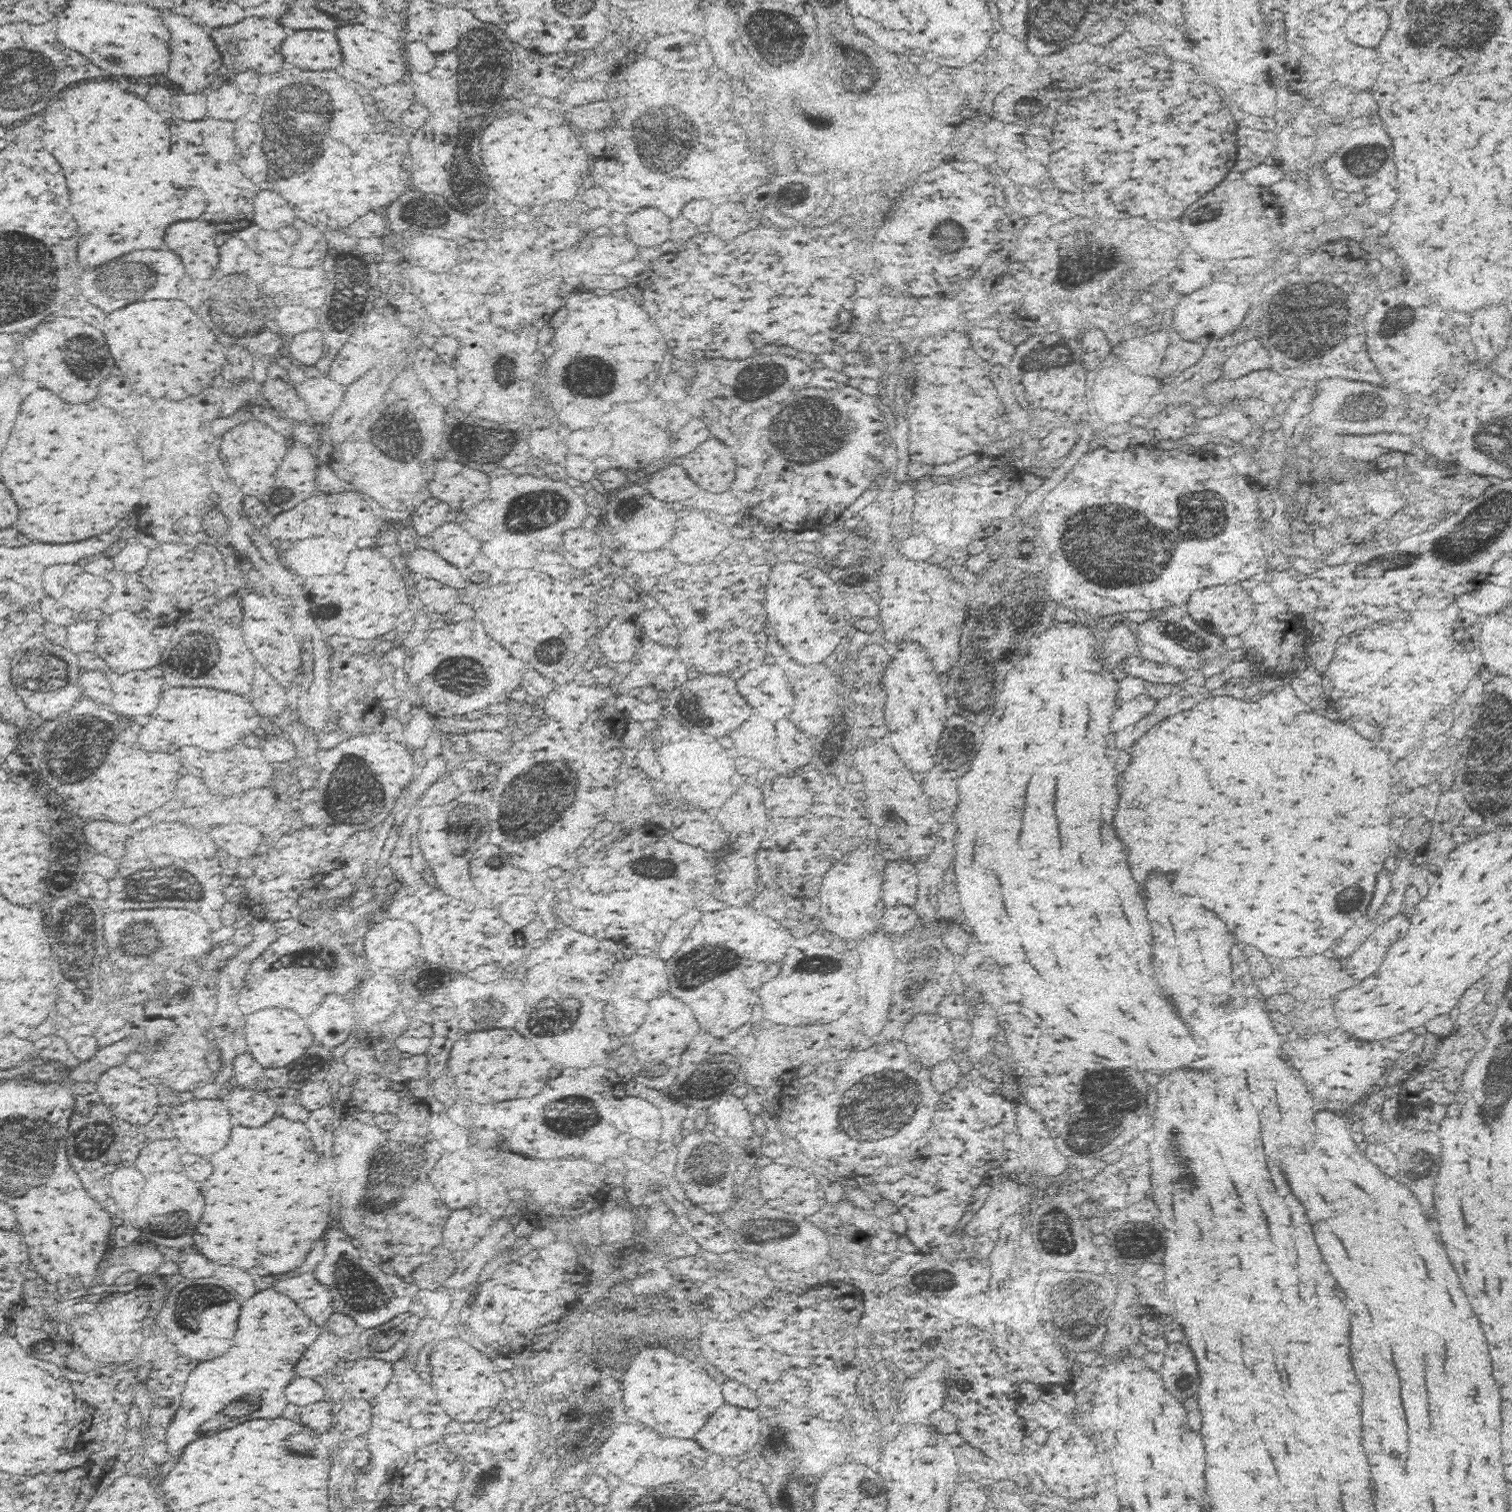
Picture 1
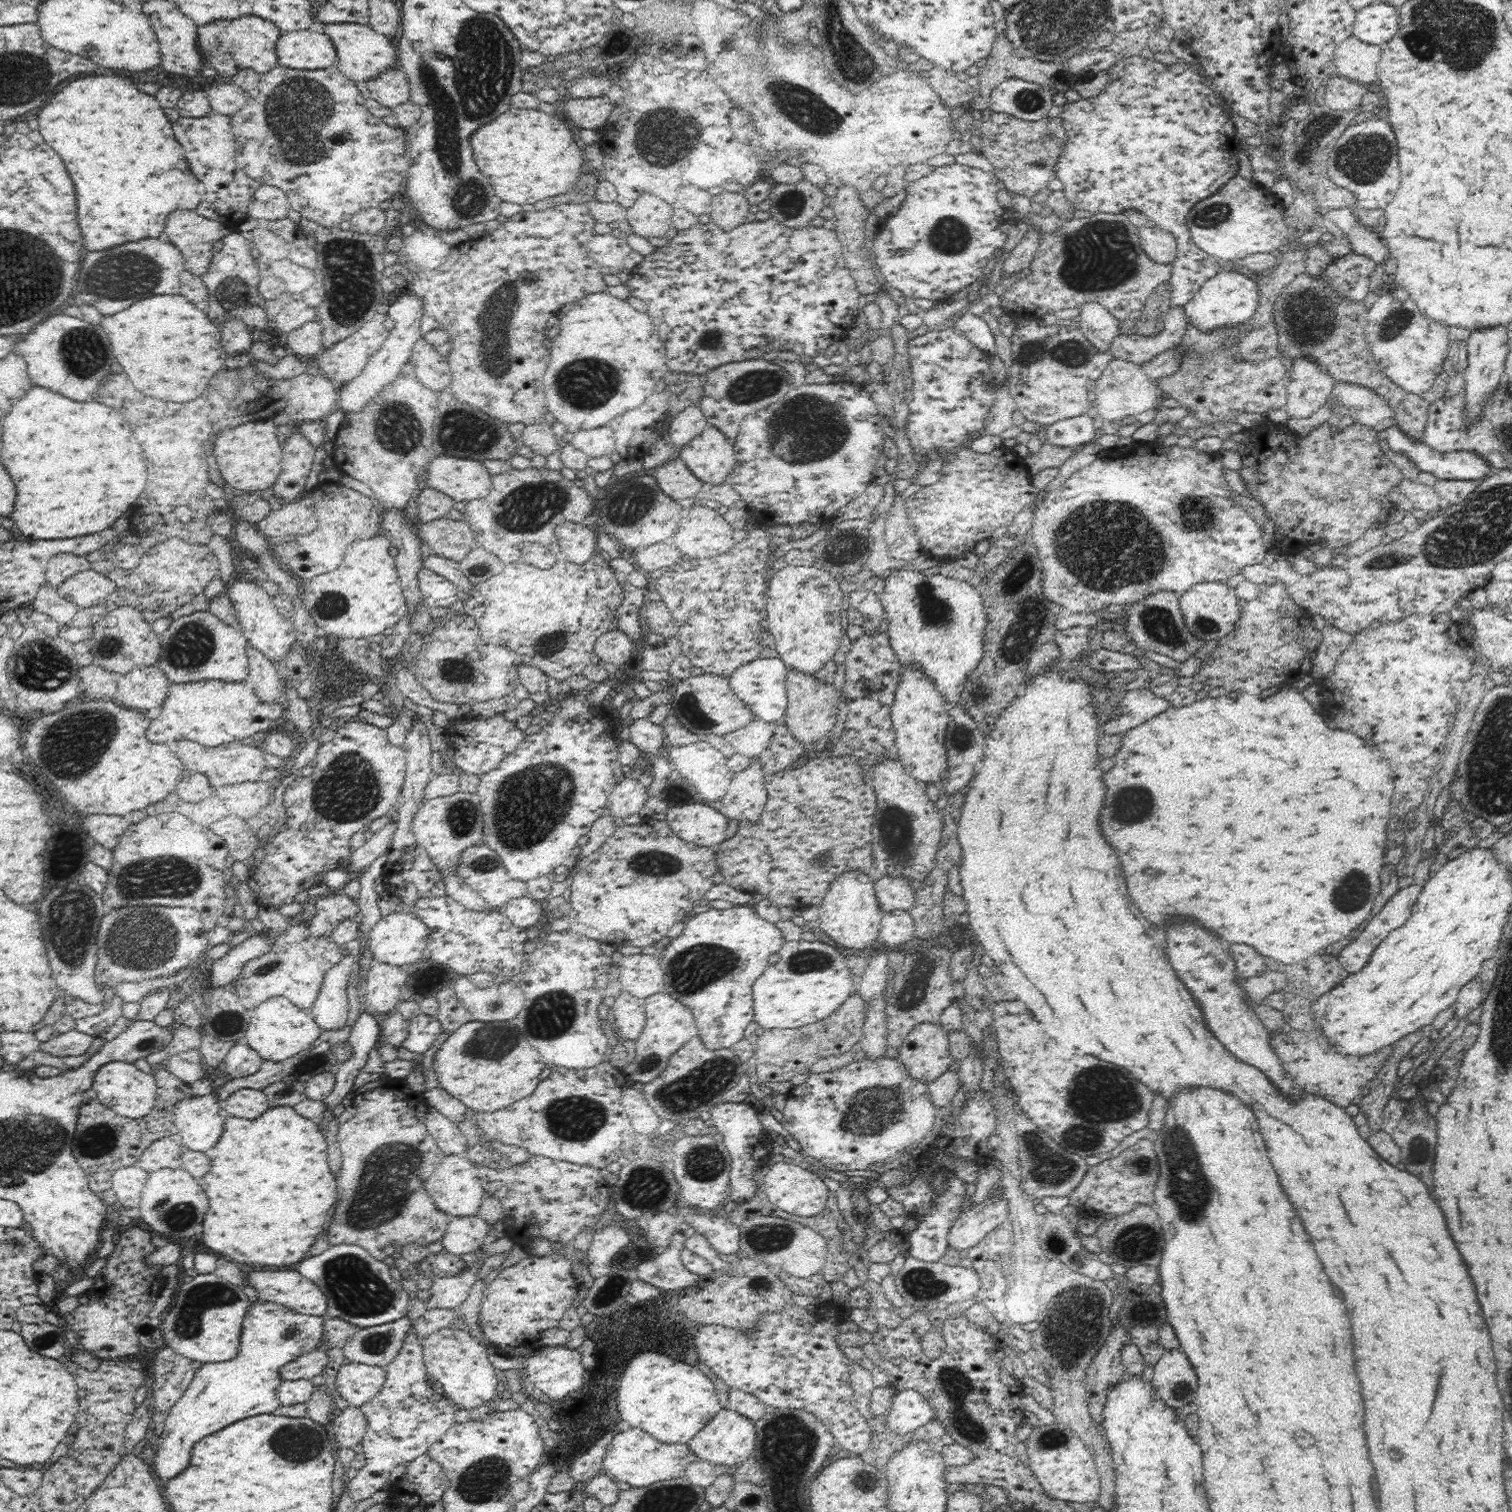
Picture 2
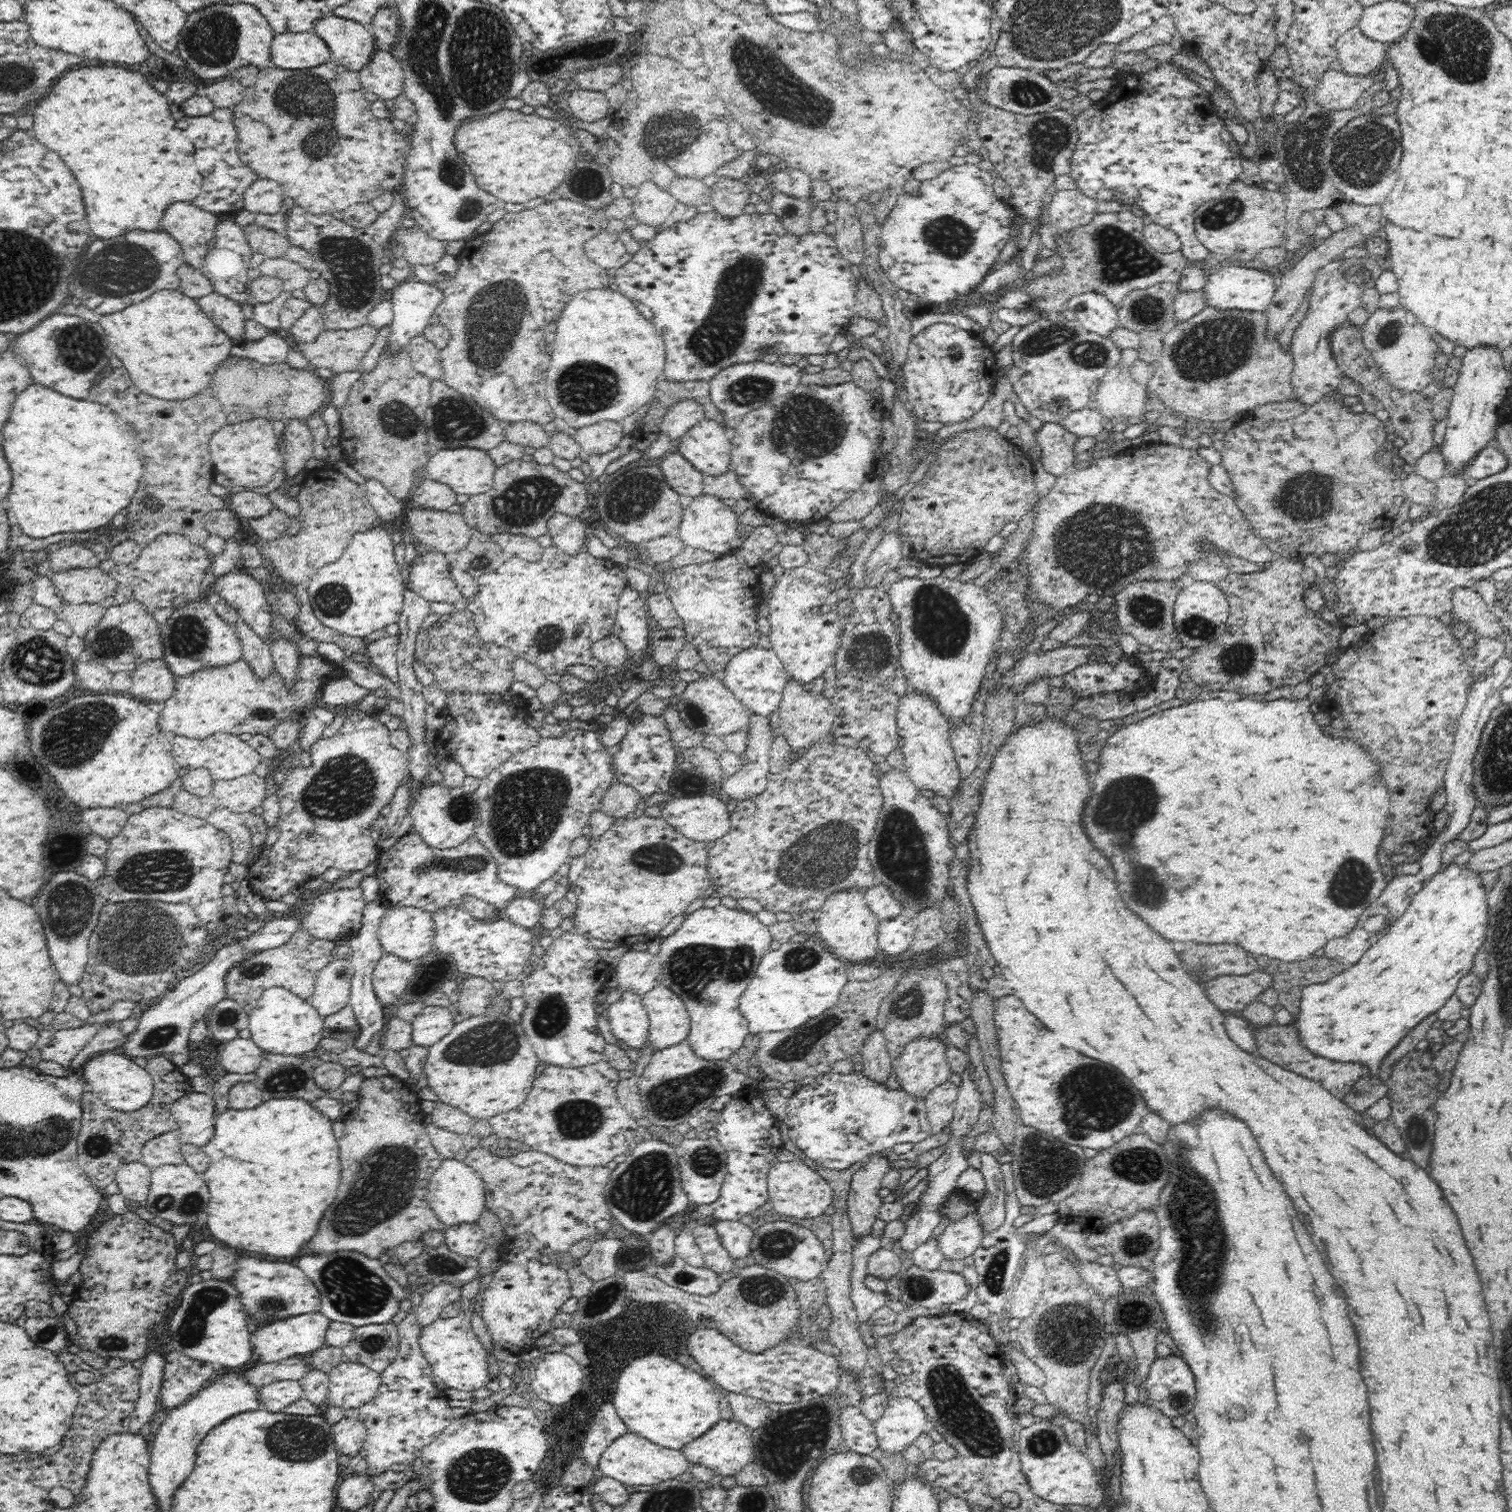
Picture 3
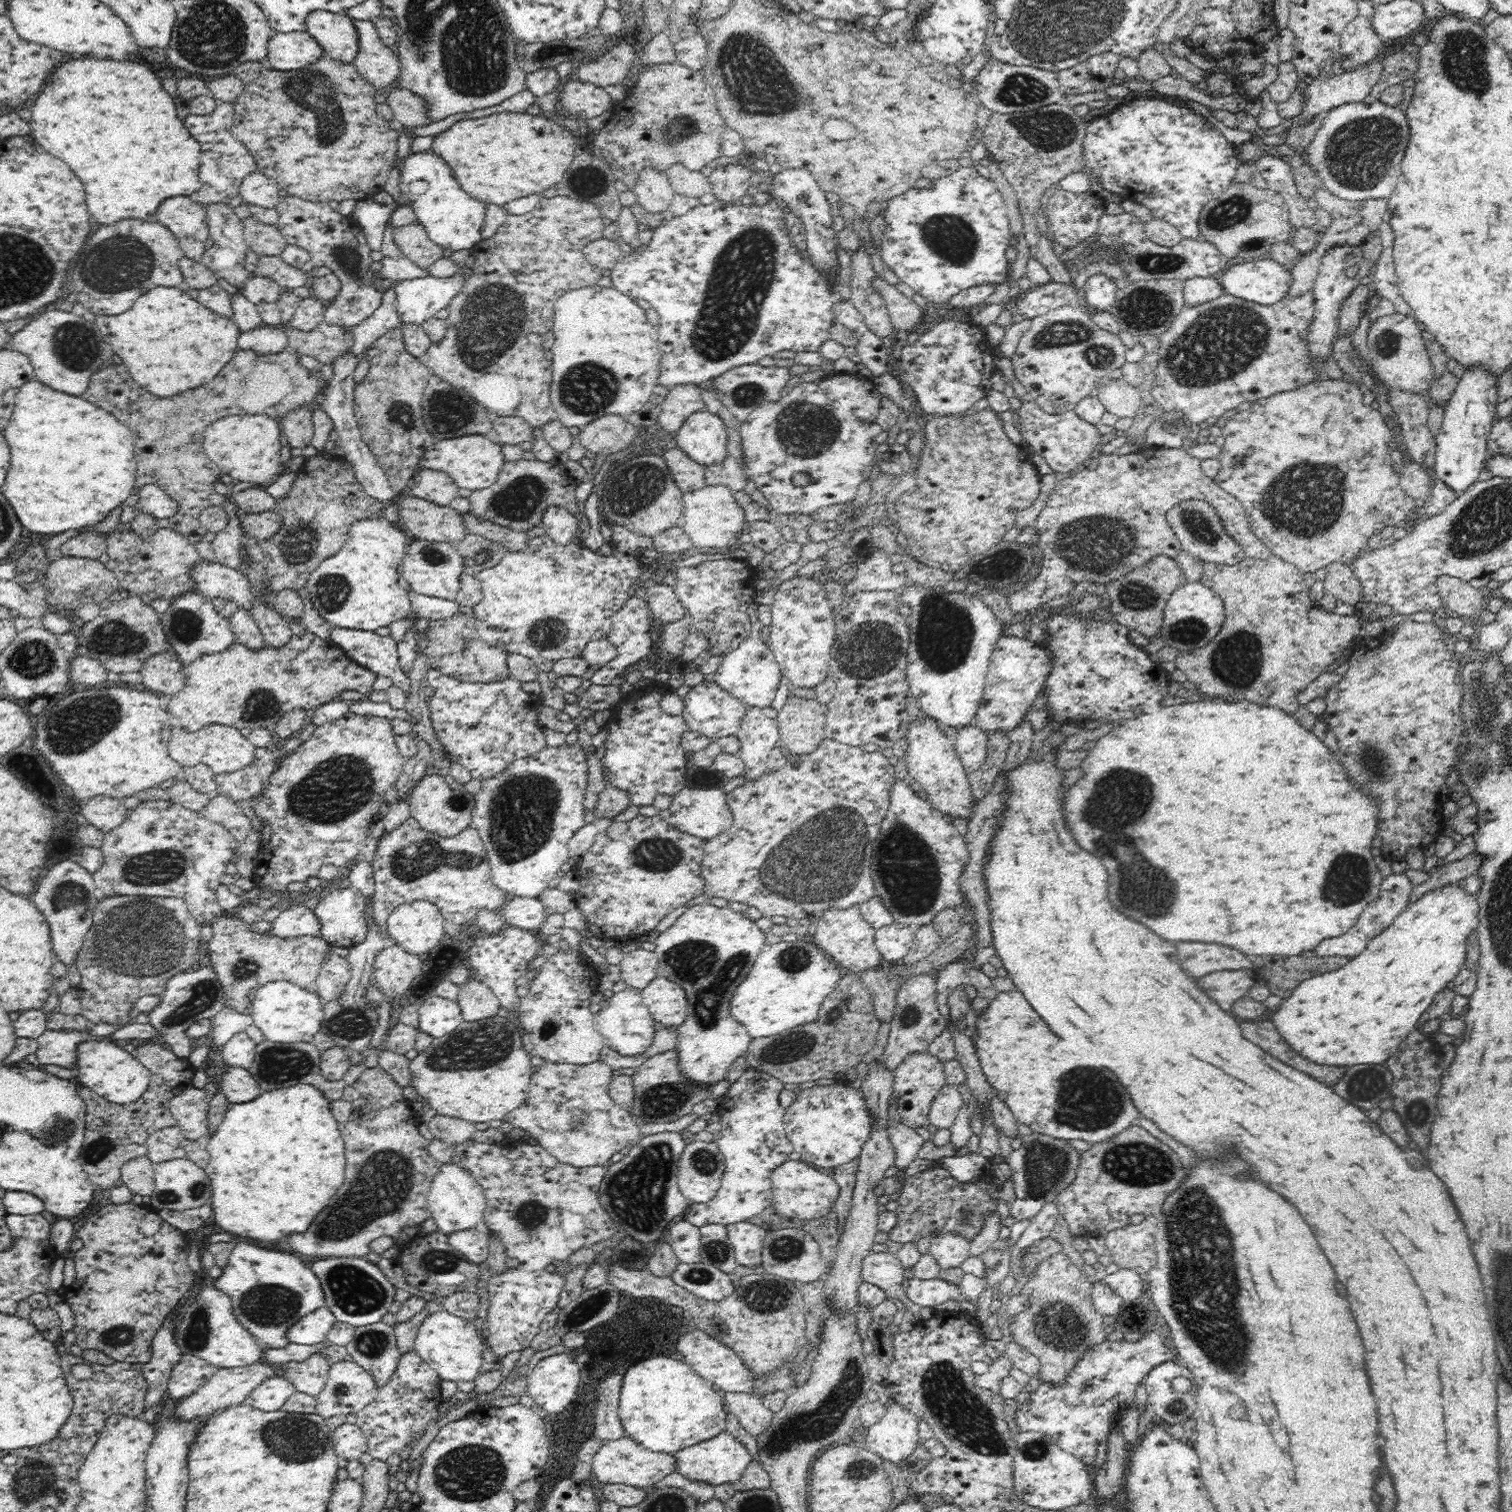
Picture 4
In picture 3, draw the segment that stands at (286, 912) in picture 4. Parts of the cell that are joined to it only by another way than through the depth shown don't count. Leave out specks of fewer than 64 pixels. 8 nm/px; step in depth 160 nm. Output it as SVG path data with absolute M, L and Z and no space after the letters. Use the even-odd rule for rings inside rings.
M292 912L282 919L268 920L264 918L264 925L257 931L248 934L243 939L230 943L217 950L202 970L187 975L175 986L173 990L167 990L158 999L157 1003L144 1010L136 1029L127 1033L127 1042L118 1048L118 1052L124 1057L150 1059L158 1055L170 1057L173 1063L181 1068L188 1063L191 1056L189 1035L192 1024L203 1021L206 1014L218 1003L227 997L226 976L236 965L251 959L252 955L263 950L270 950L288 942L289 938L301 928L301 916Z

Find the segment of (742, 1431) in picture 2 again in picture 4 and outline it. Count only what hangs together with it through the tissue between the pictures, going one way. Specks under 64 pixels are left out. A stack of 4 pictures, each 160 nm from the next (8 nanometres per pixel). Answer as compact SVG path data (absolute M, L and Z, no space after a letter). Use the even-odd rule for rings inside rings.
M722 1430L720 1434L716 1434L704 1442L692 1444L674 1456L676 1456L676 1465L678 1465L676 1471L680 1475L689 1480L710 1483L714 1487L720 1484L736 1483L749 1464L754 1461L754 1456L746 1449L746 1446L726 1430Z

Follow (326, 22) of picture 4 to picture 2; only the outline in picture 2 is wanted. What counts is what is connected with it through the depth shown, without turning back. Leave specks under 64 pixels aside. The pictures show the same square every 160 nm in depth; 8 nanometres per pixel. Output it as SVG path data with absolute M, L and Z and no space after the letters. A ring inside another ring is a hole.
M342 23L342 24L328 24L328 26L321 26L320 28L334 43L337 53L336 66L340 69L348 79L359 85L364 85L370 80L376 80L382 72L398 67L396 40L386 37L385 35L375 32L370 26L355 23Z

